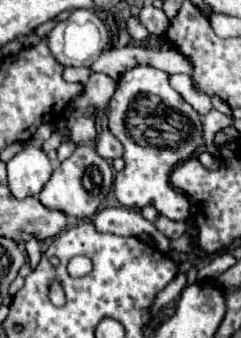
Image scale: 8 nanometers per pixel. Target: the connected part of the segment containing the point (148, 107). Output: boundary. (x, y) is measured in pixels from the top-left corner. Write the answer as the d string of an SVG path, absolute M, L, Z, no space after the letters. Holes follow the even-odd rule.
M136 65L122 73L116 93L110 101L108 127L112 135L124 145L126 167L116 173L114 193L116 199L128 209L156 207L156 211L172 221L186 221L190 203L170 187L172 169L190 159L202 143L200 115L172 89L168 73L150 65ZM148 97L158 97L160 103L144 103Z

